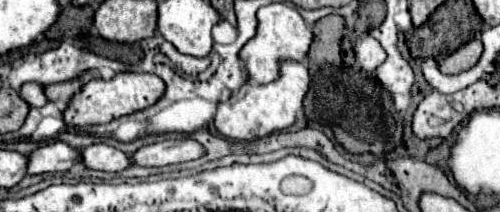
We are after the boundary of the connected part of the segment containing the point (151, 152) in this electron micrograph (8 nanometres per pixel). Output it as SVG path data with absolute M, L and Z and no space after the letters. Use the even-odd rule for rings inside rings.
M177 138L165 140L151 146L137 150L133 162L139 166L167 166L167 164L181 164L189 160L197 160L205 154L205 148L193 138Z

